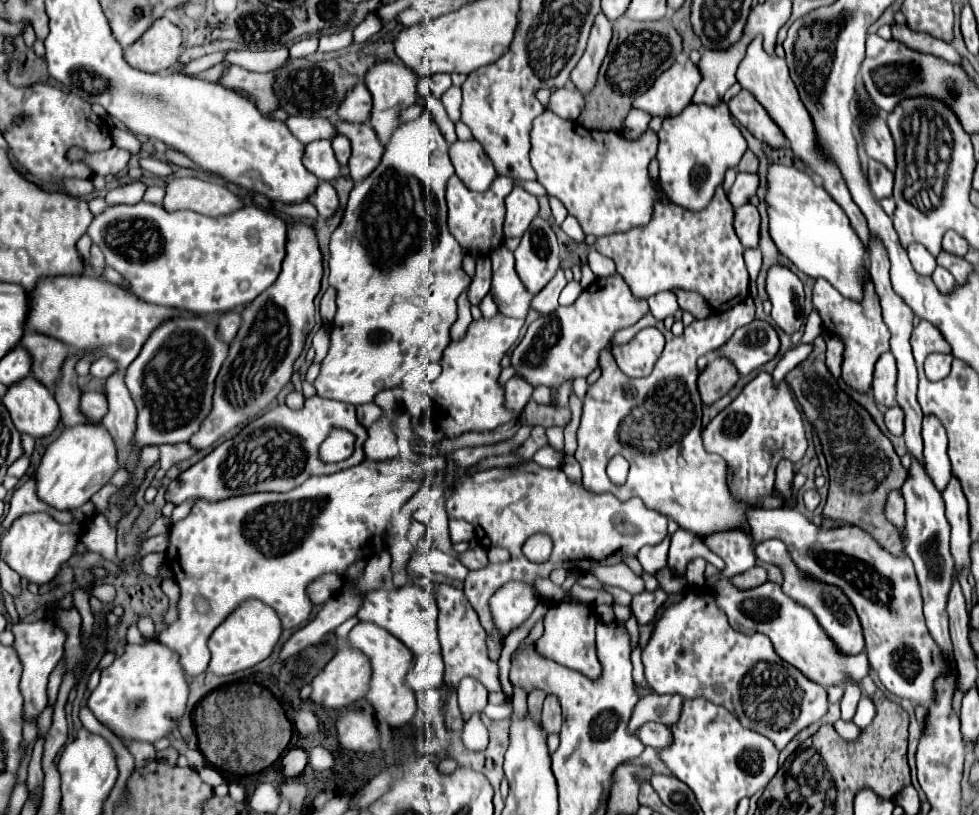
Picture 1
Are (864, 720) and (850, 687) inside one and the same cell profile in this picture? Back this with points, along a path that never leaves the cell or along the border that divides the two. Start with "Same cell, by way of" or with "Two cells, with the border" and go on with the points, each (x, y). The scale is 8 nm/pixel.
Two cells, with the border (851, 721), (852, 717), (854, 716), (854, 713), (856, 712), (858, 703), (860, 702), (862, 693)

